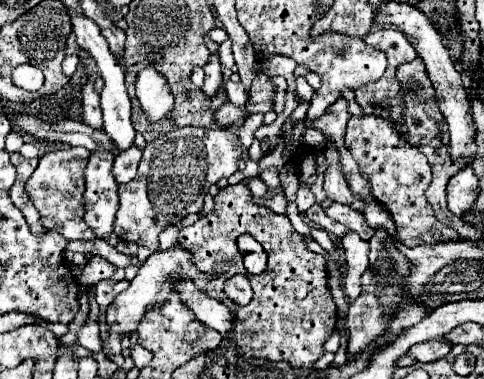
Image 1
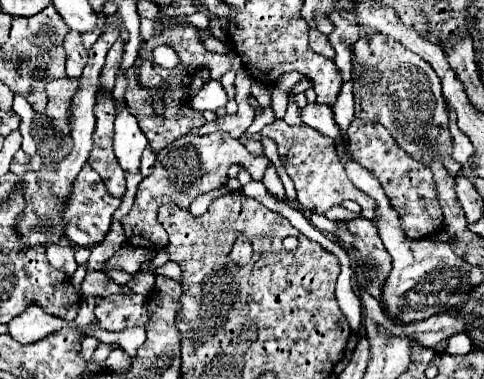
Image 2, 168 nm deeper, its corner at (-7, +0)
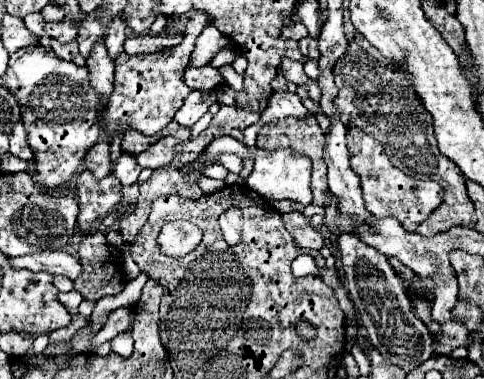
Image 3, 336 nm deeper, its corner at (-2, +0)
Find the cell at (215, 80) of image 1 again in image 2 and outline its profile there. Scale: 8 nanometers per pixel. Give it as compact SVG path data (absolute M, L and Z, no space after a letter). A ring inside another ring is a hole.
M209 80L205 86L197 92L197 96L191 98L191 104L195 110L217 110L227 104L227 92L221 86L221 80Z

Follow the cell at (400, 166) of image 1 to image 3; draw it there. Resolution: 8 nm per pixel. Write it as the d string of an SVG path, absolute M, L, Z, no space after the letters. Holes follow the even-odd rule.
M350 128L346 134L346 148L350 152L350 168L358 174L366 210L374 218L394 216L404 230L414 232L422 220L426 220L434 208L442 202L442 188L430 180L416 180L394 168L384 154L384 148L378 140L364 134L360 128Z

